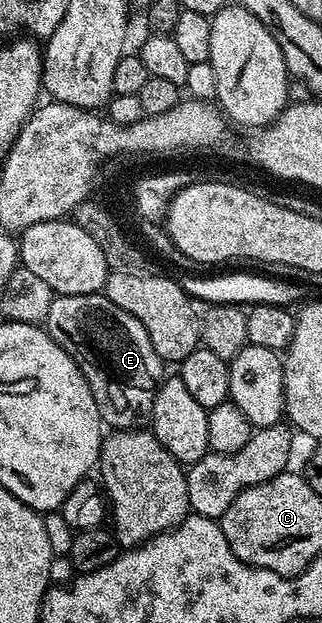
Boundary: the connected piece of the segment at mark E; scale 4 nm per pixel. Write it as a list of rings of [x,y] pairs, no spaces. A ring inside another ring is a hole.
[[[104,292],[66,297],[57,295],[53,298],[51,311],[47,311],[43,325],[49,330],[55,343],[59,343],[59,347],[63,347],[63,351],[67,351],[71,359],[75,359],[79,371],[83,371],[91,387],[91,395],[95,395],[101,420],[110,430],[135,429],[146,424],[153,411],[153,395],[163,380],[163,362],[155,347],[151,347],[151,339],[147,339],[143,323],[139,323],[135,315],[127,315],[123,307],[115,307],[115,303],[111,303]]]

